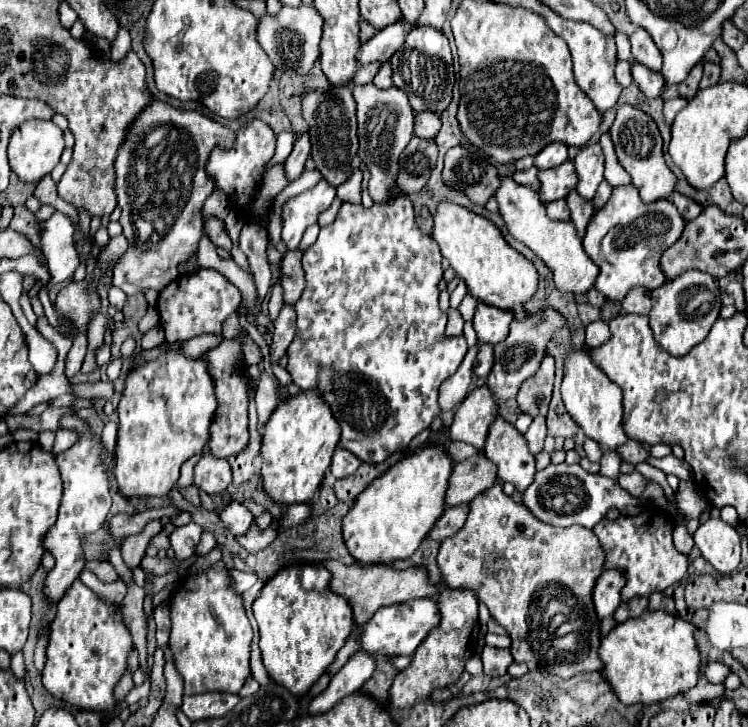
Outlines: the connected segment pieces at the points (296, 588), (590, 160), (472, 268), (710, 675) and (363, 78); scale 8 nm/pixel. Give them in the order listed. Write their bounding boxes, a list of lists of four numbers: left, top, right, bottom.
[[254,564,354,696],[574,144,604,200],[432,200,538,310],[706,662,732,684],[354,62,382,84]]

